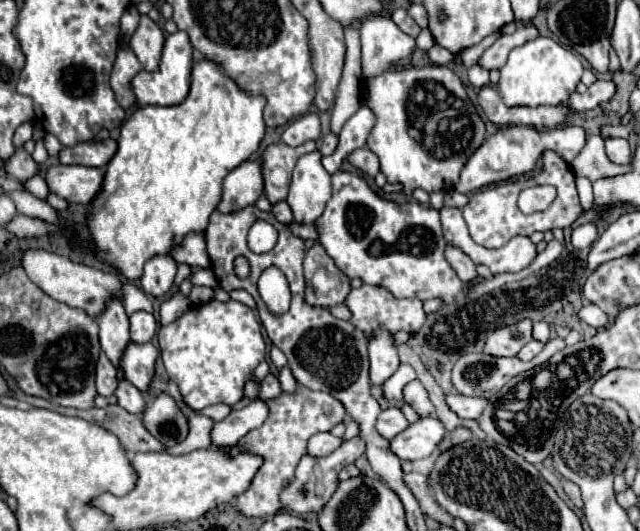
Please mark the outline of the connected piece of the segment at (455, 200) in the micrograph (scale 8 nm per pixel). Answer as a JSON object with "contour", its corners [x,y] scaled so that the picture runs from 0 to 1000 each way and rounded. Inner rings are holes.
{"contour":[[[700,360],[694,375],[694,390],[725,390],[731,382],[731,367],[722,367],[716,360]]]}

